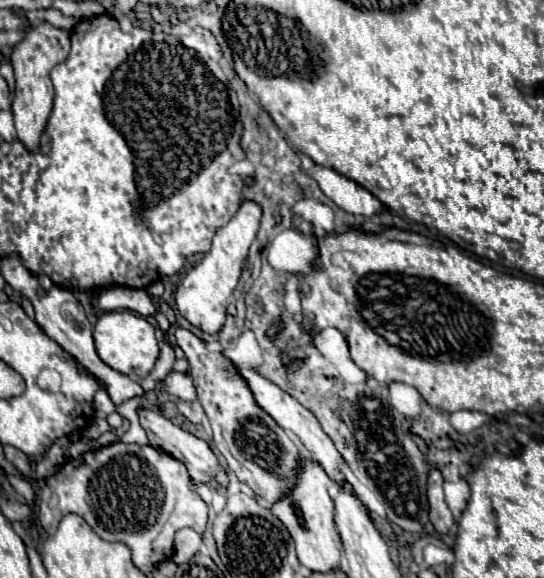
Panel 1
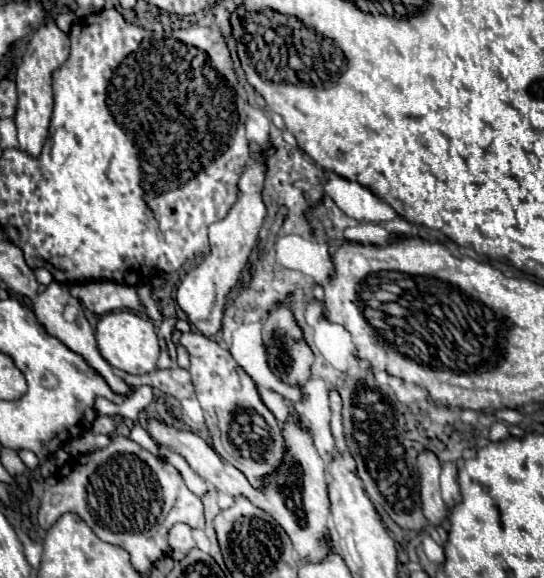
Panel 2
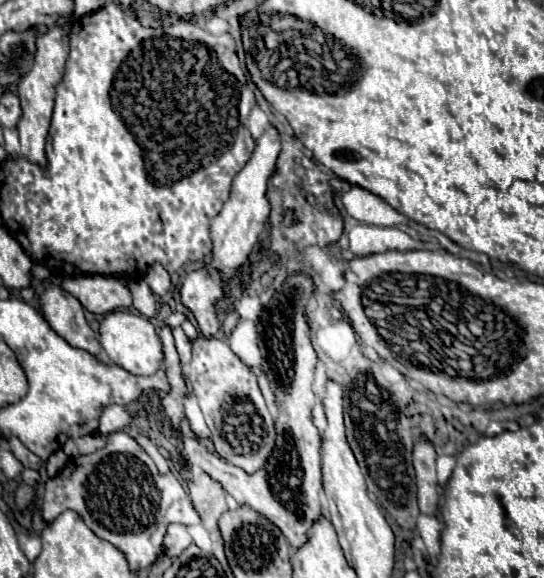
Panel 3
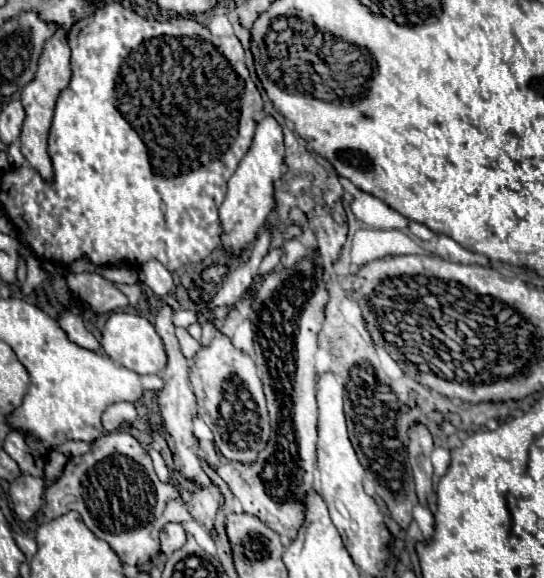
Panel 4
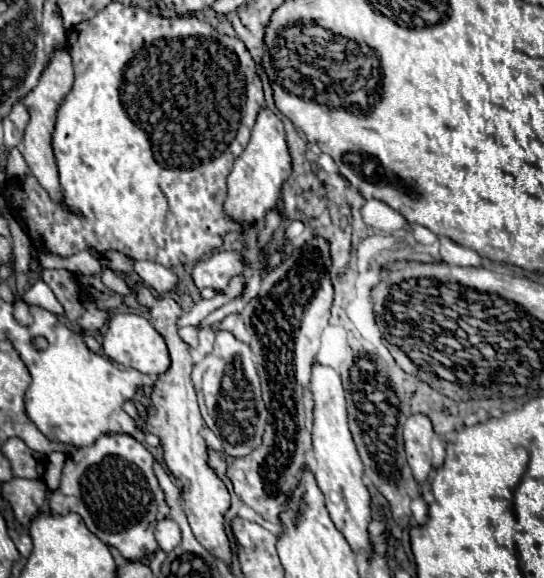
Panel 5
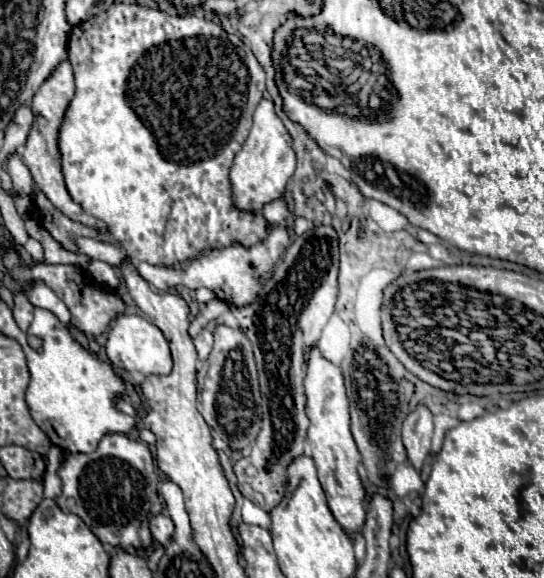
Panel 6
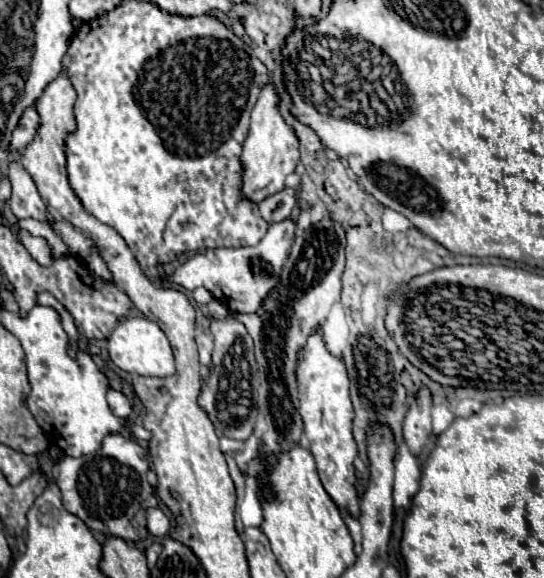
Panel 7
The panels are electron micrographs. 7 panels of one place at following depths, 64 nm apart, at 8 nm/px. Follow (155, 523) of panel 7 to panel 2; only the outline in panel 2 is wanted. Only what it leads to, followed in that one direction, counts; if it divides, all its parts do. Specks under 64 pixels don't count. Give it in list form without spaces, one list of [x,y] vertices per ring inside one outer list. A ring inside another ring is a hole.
[[[176,524],[168,534],[172,560],[180,562],[192,548],[196,548],[196,540],[192,536],[192,528],[186,524]]]

